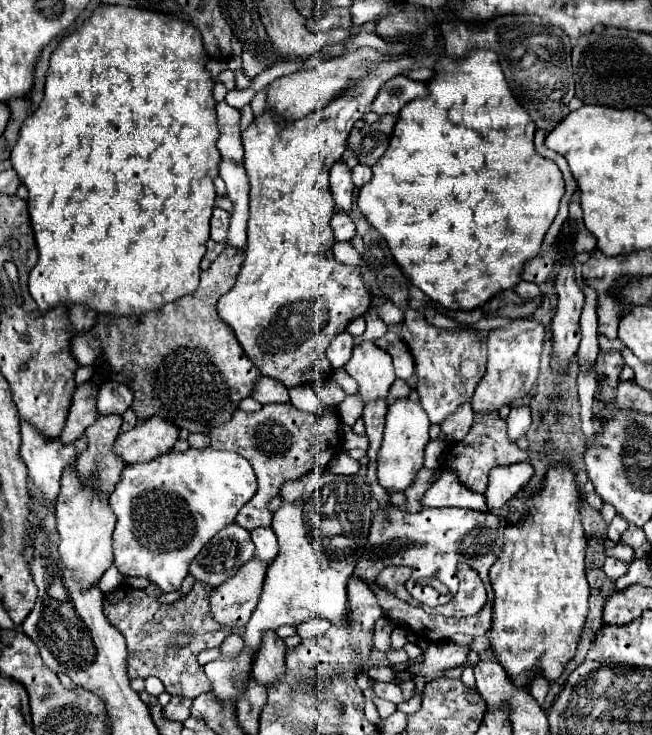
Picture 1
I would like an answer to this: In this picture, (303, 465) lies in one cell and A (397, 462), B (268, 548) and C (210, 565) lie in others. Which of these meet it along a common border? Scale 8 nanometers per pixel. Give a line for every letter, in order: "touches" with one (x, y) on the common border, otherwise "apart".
A: apart
B: touches (260, 527)
C: touches (242, 527)

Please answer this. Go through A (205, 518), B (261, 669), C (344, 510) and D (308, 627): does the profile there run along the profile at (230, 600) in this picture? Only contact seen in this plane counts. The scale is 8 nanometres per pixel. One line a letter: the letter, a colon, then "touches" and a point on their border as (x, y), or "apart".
A: apart
B: apart
C: touches (257, 601)
D: apart

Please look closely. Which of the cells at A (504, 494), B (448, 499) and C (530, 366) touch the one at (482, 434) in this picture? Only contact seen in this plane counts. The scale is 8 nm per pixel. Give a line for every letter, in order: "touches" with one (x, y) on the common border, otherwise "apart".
A: touches (500, 465)
B: touches (460, 481)
C: touches (487, 413)

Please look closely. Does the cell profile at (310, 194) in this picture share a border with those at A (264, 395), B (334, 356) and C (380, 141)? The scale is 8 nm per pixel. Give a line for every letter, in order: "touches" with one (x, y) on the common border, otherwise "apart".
A: touches (276, 381)
B: touches (326, 350)
C: touches (351, 129)

